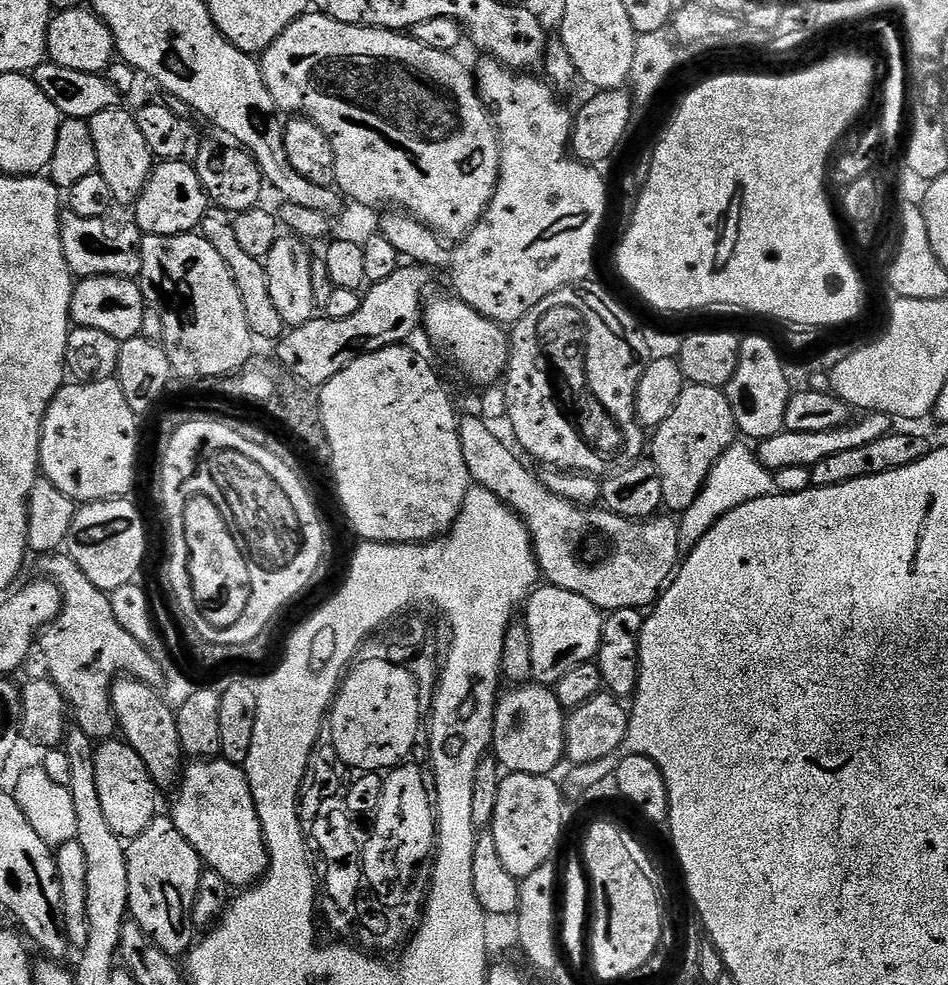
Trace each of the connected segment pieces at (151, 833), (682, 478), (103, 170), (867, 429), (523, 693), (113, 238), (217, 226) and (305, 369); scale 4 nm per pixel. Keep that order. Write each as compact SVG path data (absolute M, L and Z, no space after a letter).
M168 814L156 815L150 826L127 845L126 851L130 874L128 911L131 919L136 919L135 927L147 934L166 955L183 957L194 943L192 911L202 871L199 854L182 838Z
M688 384L684 387L682 398L678 398L670 418L666 418L662 426L654 429L653 436L656 437L653 440L651 437L650 440L650 459L662 478L663 507L672 514L682 513L690 506L694 506L694 498L698 498L700 487L706 482L714 462L718 462L718 458L722 458L728 447L738 440L734 410L730 410L727 395L721 389L697 384Z
M121 106L110 110L102 110L102 114L94 114L88 119L90 134L94 138L94 151L98 154L96 171L102 174L102 178L106 178L111 192L114 193L116 204L120 206L122 204L135 205L136 199L139 198L140 191L146 186L154 167L154 157L151 150L146 146L146 138L142 138L142 130L138 130L135 115L131 111L127 112L126 108Z
M866 412L857 417L857 420L856 417L849 419L847 424L838 426L834 430L818 430L818 434L798 434L787 430L774 434L774 438L759 441L759 458L773 474L778 470L786 470L786 466L813 468L815 464L830 458L833 454L843 454L846 450L855 450L870 442L878 442L878 438L893 431L893 417L881 412Z
M529 682L507 689L496 701L496 717L492 727L492 747L496 763L505 773L534 774L535 776L552 776L555 768L565 763L564 721L566 710L558 702L551 687Z
M65 211L60 218L62 250L73 277L122 276L139 277L142 270L142 233L135 222L108 224L107 219L78 218L78 214Z
M209 206L204 211L204 217L198 229L199 235L206 238L206 242L218 250L222 262L230 270L234 278L234 286L238 286L238 294L242 297L242 306L246 310L246 322L250 322L250 330L257 341L273 340L279 341L285 335L286 326L282 322L282 314L274 306L270 299L270 282L268 281L268 269L265 261L250 258L246 250L242 250L237 236L234 234L234 215L226 209L217 206Z
M415 262L409 263L407 266L401 266L397 272L390 274L390 278L385 278L384 281L371 285L361 295L358 310L356 313L350 314L350 318L334 318L333 320L313 318L310 322L291 329L279 341L279 363L287 368L296 379L303 382L303 384L322 386L327 380L334 378L334 374L338 374L346 366L350 366L350 362L354 362L360 356L377 352L383 348L389 348L395 344L411 341L410 338L415 334L416 328L418 332L422 324L422 301L429 291L427 288L428 283L432 280L431 275L433 276L433 273L427 267Z

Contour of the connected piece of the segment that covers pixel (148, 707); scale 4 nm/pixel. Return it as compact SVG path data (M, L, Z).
M117 679L112 685L112 709L124 743L132 747L138 758L142 758L157 789L172 790L177 787L182 775L180 760L185 759L185 754L178 738L178 722L173 705L168 705L156 691L153 685L144 684L141 680Z

